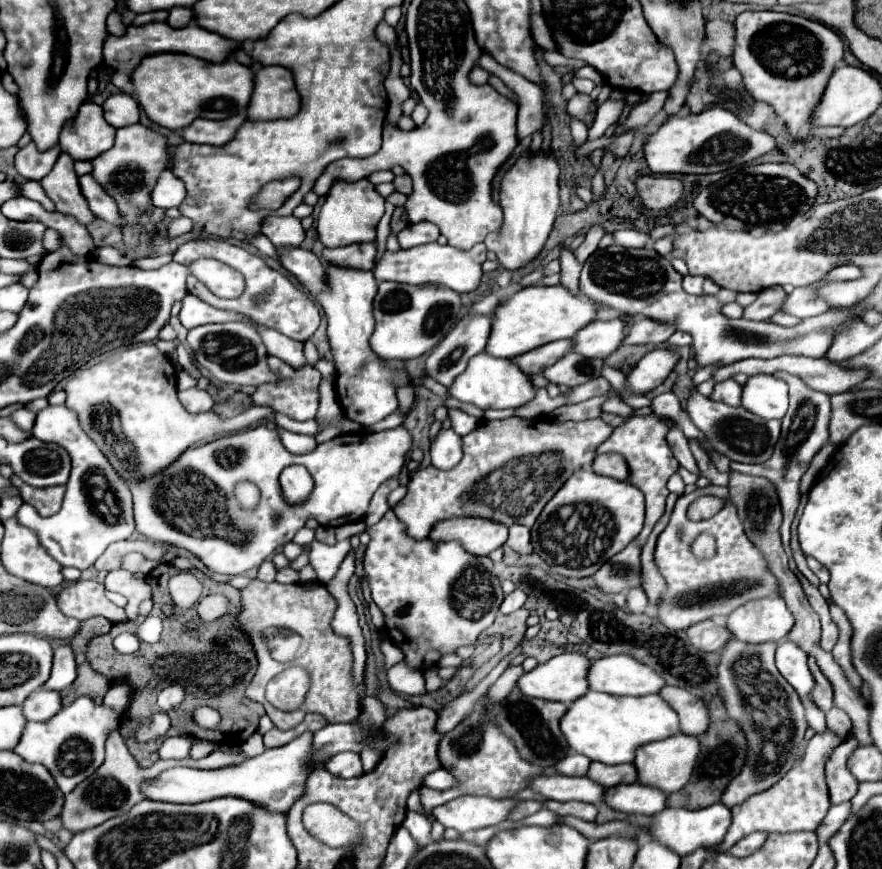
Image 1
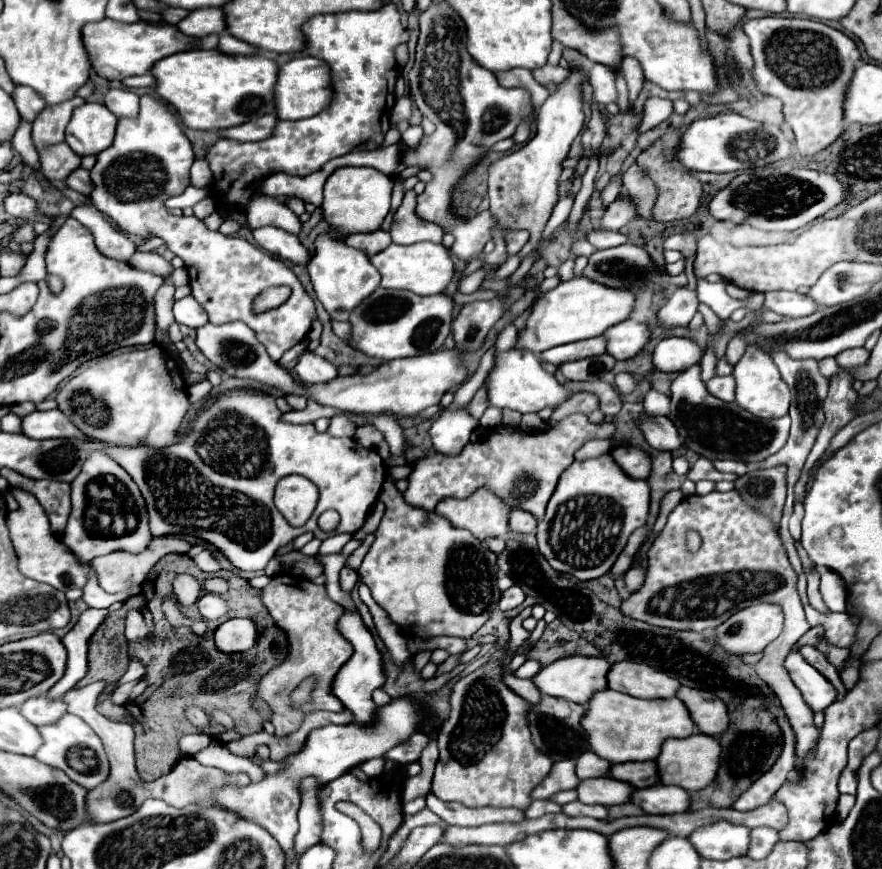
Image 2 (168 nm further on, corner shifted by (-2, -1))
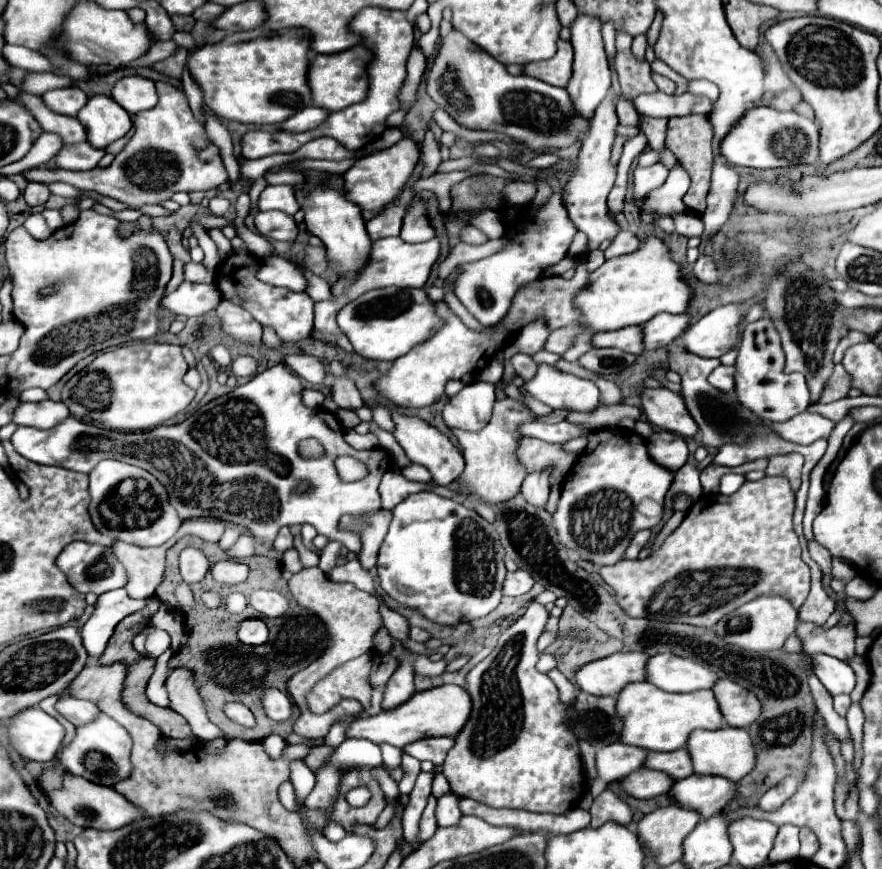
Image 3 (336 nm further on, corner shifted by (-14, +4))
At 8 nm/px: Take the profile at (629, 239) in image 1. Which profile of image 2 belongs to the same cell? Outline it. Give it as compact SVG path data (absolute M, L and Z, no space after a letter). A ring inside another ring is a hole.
M594 229L588 233L588 241L596 247L596 249L608 249L608 247L618 247L628 243L628 237L620 231L600 231Z

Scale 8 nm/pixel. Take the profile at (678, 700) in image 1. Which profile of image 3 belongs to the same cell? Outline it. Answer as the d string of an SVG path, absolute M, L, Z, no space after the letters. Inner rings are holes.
M720 680L714 688L724 720L736 728L748 728L760 716L760 698L732 680Z

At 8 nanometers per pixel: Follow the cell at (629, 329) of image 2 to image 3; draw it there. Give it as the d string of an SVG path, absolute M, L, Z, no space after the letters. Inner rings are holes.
M658 314L644 324L644 346L646 350L658 350L678 340L690 326L688 314Z

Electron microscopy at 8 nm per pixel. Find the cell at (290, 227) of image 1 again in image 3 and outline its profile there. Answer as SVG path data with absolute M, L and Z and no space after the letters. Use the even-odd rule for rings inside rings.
M266 186L258 200L260 210L282 210L286 214L298 212L298 202L292 186Z

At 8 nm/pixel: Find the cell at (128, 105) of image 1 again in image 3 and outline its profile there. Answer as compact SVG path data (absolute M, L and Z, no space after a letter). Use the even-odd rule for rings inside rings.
M138 74L120 78L112 88L112 98L130 114L150 110L158 102L154 82Z

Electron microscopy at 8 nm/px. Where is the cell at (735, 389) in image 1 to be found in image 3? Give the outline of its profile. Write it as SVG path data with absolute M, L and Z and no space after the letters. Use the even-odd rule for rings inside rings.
M720 364L710 376L708 376L708 382L714 386L714 388L718 388L718 390L722 390L722 392L730 392L732 388L734 388L734 366L724 366L724 364Z

